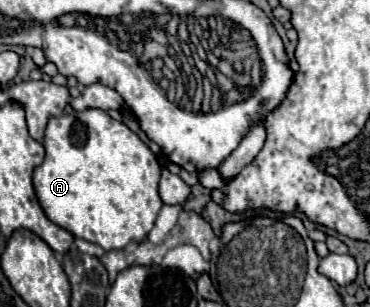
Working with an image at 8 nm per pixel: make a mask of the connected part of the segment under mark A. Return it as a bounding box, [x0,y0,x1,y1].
[32,110,162,250]

